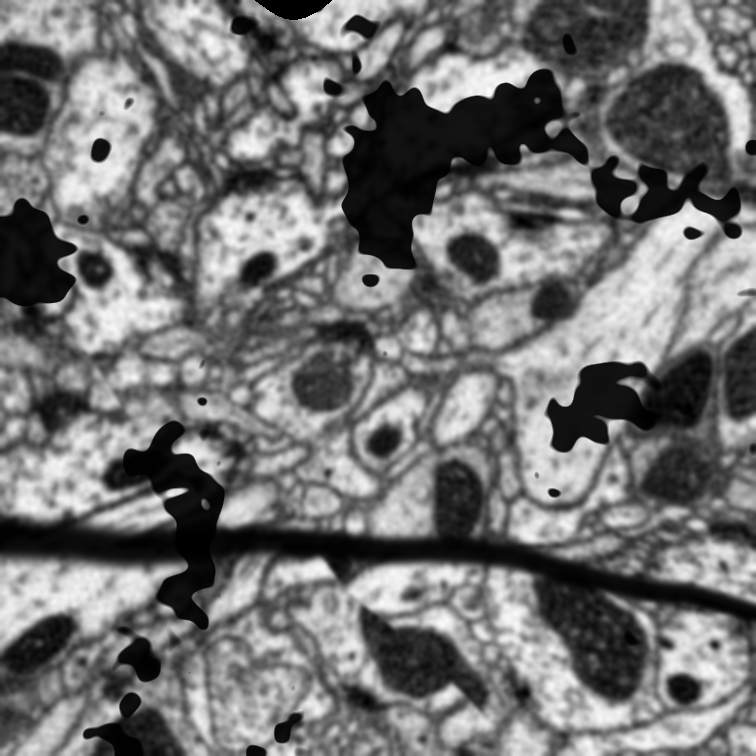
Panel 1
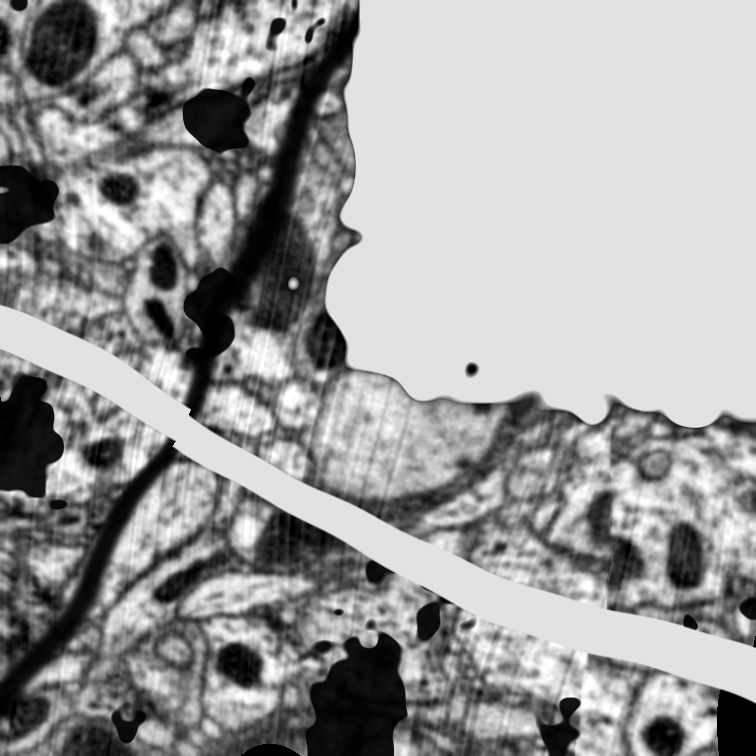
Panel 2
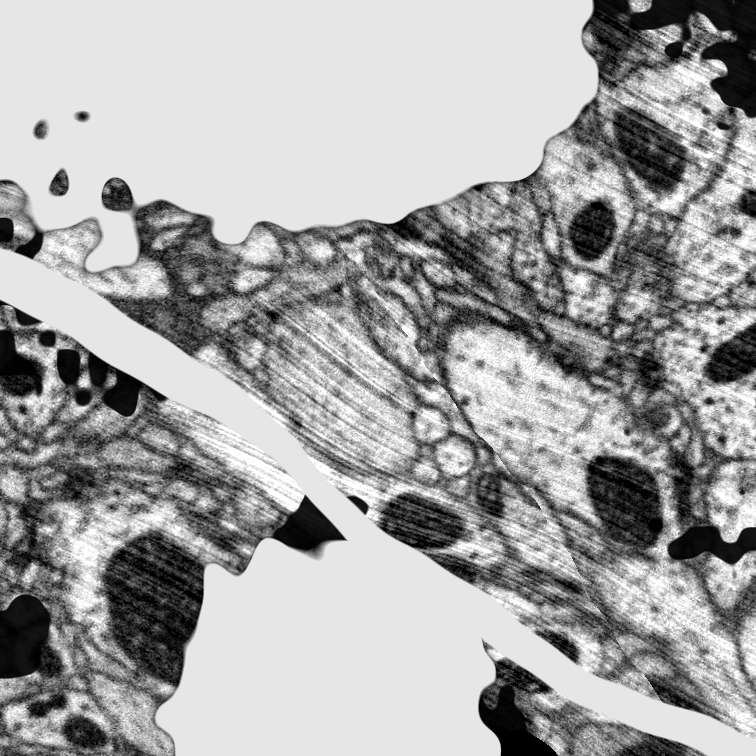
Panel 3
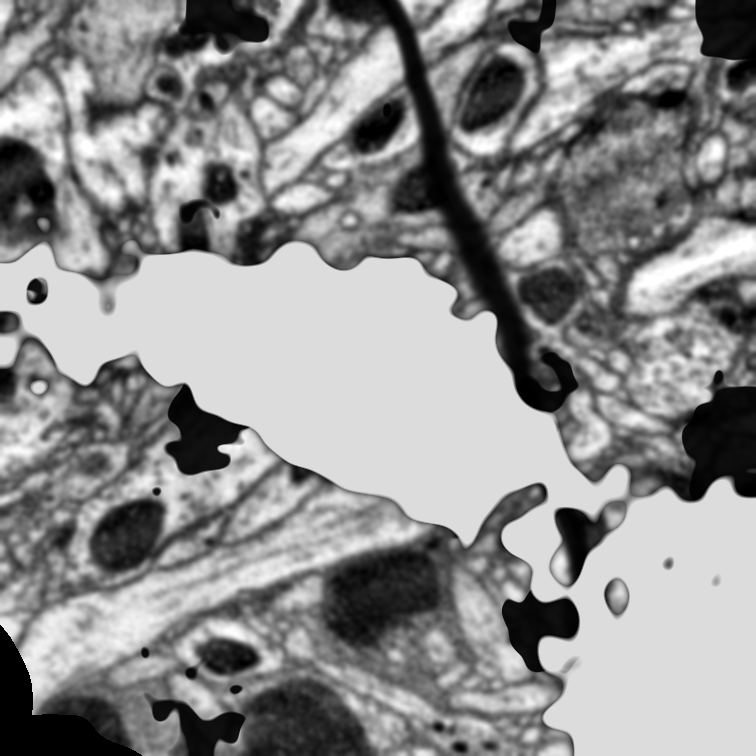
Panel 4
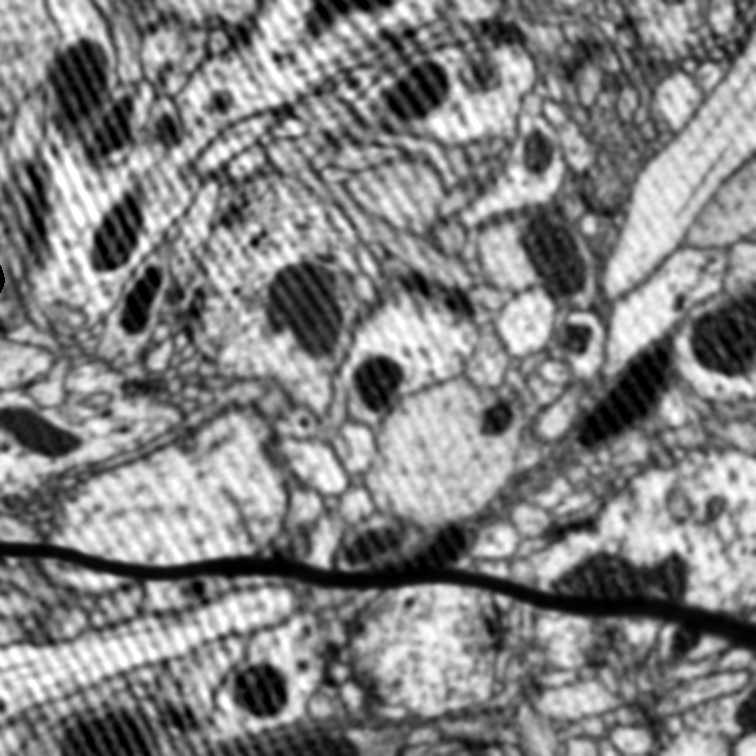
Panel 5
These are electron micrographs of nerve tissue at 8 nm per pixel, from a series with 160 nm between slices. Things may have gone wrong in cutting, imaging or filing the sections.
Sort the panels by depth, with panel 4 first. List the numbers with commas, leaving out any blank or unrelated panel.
4, 3, 5, 2, 1

